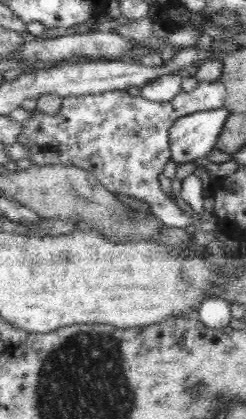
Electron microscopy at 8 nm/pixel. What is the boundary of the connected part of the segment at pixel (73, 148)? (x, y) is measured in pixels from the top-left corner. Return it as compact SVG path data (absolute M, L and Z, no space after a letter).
M216 80L198 82L192 92L180 90L168 102L152 101L142 96L131 96L125 90L108 90L100 94L67 96L63 97L58 113L46 114L36 108L32 113L25 114L25 117L30 117L30 119L24 123L24 128L17 142L24 146L26 150L29 150L30 162L37 167L66 165L90 171L110 192L122 198L144 202L150 209L150 214L160 219L165 226L185 229L200 228L198 214L187 214L170 197L164 195L164 192L160 189L158 176L163 173L166 163L172 159L170 141L168 141L168 128L180 116L224 107L226 95L227 90L224 83Z

